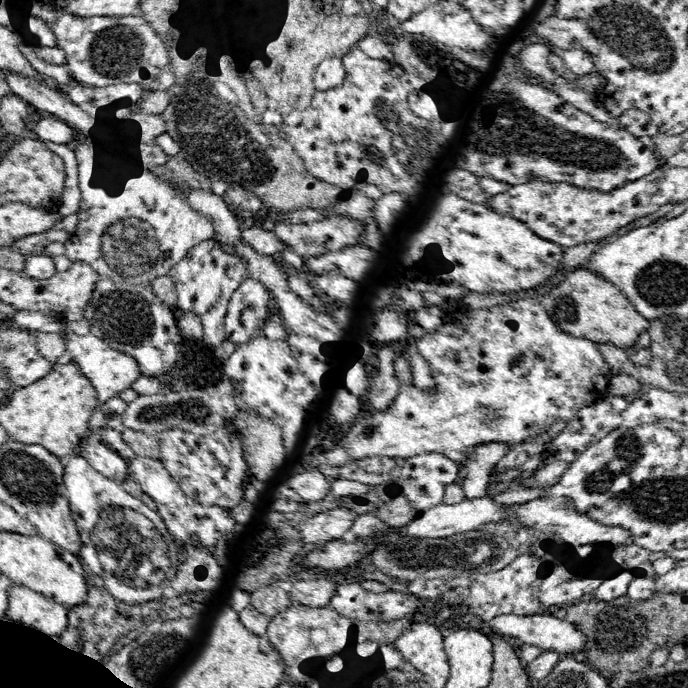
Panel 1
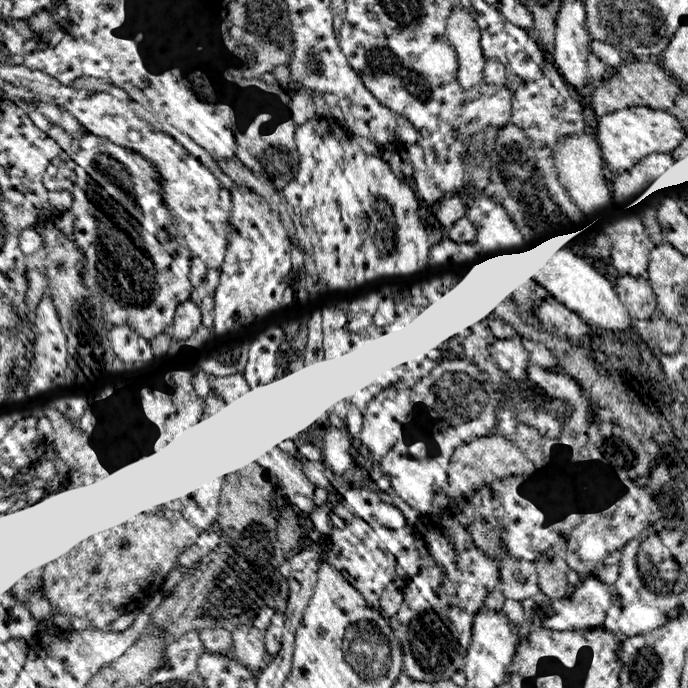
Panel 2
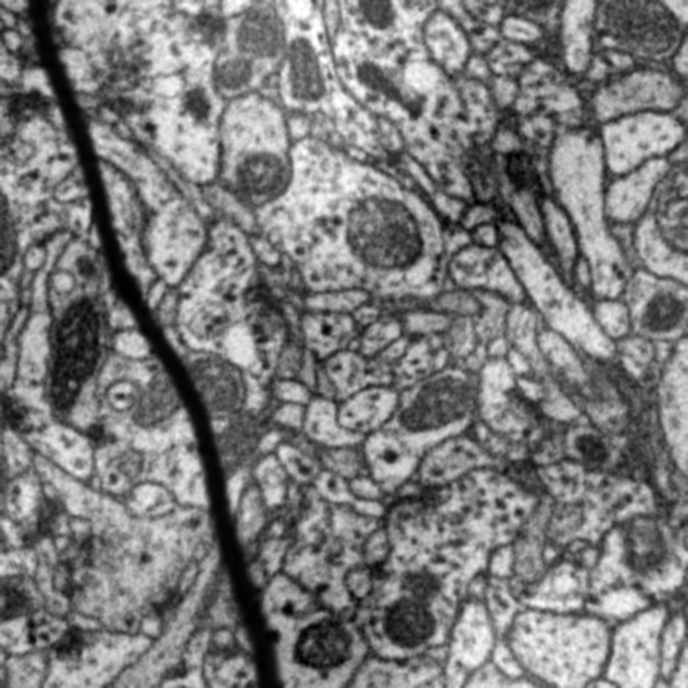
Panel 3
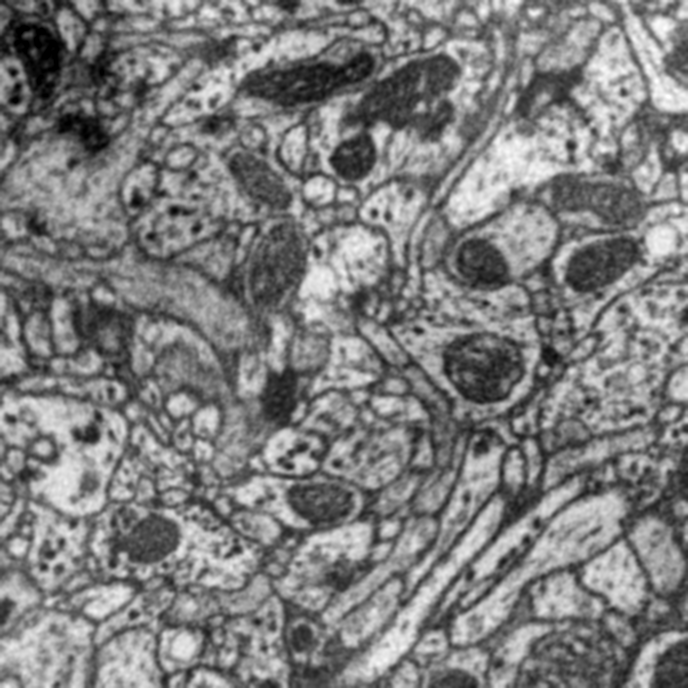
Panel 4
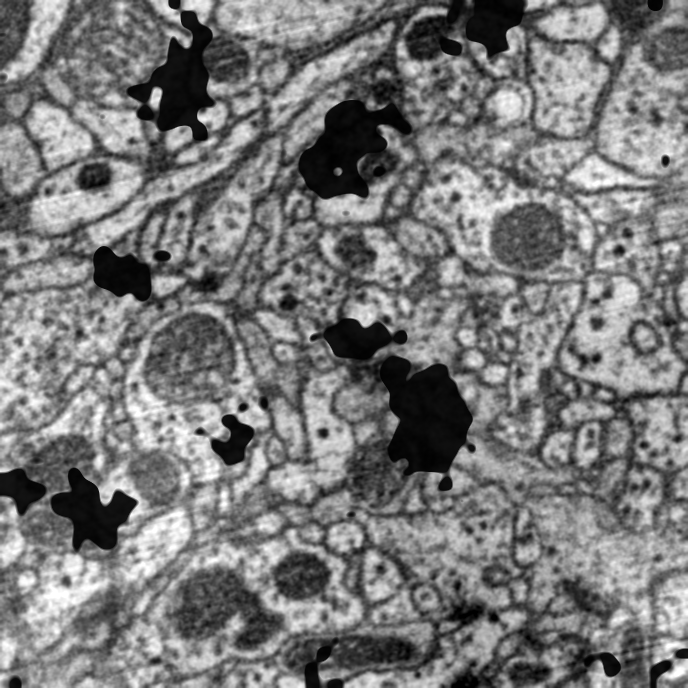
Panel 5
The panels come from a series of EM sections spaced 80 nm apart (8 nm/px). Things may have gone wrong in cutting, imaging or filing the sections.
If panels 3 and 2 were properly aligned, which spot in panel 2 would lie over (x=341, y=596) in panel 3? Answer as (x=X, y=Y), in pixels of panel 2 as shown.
(x=377, y=603)

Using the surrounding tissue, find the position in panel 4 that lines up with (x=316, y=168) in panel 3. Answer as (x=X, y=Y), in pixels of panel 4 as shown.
(x=509, y=303)

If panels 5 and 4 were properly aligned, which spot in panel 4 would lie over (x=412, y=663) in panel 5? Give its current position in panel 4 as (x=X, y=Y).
(x=269, y=75)

